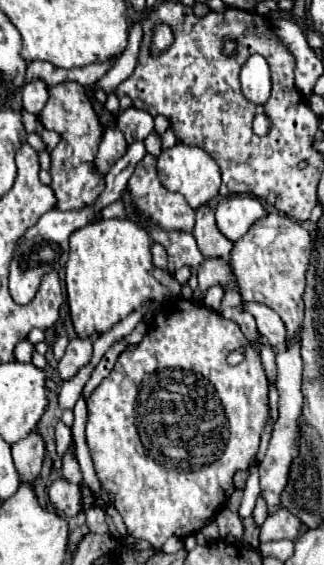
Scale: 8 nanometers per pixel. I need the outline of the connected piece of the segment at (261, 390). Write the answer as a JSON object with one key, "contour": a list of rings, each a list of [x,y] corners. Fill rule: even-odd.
{"contour":[[[186,300],[186,310],[180,310],[180,308],[174,308],[174,304],[168,304],[168,306],[164,306],[164,308],[160,308],[156,312],[146,338],[138,344],[138,348],[120,354],[114,370],[92,392],[92,396],[88,398],[86,406],[88,406],[86,440],[88,440],[88,448],[90,448],[90,454],[92,454],[92,460],[94,460],[94,468],[96,468],[96,474],[100,478],[102,486],[108,492],[114,494],[116,510],[122,514],[128,532],[132,536],[140,538],[140,540],[148,540],[154,546],[162,546],[170,536],[186,538],[194,530],[200,530],[202,522],[206,518],[216,516],[218,510],[224,508],[222,504],[226,504],[226,500],[234,492],[232,476],[238,470],[246,470],[250,466],[252,458],[258,452],[260,432],[262,432],[264,422],[268,418],[268,378],[266,378],[266,372],[262,368],[258,350],[248,344],[246,336],[240,332],[236,322],[232,322],[228,318],[222,318],[218,312],[206,308],[200,300]],[[240,346],[246,346],[246,358],[238,366],[230,366],[226,362],[226,354],[230,350],[234,350],[234,348],[240,348]]]}

